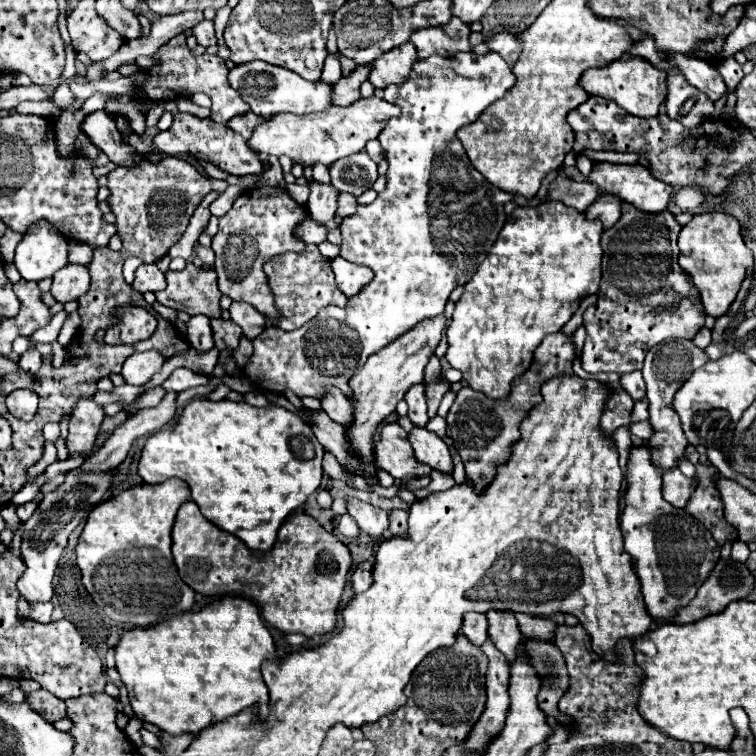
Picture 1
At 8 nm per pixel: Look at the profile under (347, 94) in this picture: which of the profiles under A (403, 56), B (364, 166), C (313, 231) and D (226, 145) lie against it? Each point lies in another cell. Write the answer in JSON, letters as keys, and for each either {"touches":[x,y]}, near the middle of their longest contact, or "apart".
{"A":{"touches":[370,71]},"B":"apart","C":"apart","D":"apart"}

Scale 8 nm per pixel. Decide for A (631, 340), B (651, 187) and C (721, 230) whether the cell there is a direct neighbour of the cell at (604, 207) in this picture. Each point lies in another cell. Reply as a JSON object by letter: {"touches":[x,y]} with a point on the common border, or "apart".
{"A":{"touches":[619,216]},"B":{"touches":[612,194]},"C":"apart"}

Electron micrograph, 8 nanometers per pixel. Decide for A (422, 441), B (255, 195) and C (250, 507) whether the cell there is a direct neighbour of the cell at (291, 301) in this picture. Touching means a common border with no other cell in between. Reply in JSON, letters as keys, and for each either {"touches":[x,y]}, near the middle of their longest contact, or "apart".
{"A":"apart","B":{"touches":[268,281]},"C":"apart"}

